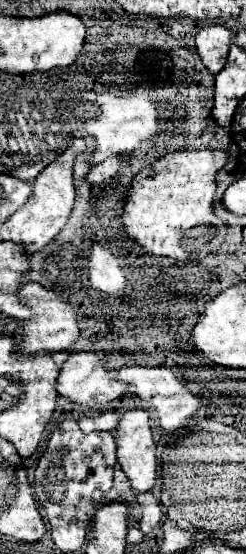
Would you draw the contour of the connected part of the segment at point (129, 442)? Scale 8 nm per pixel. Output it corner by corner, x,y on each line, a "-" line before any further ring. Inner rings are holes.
132,409
126,411
120,419
120,423
114,429
114,439
116,439
116,461
120,465
120,469
126,473
130,485
134,491
144,493
150,491
156,483
156,467
158,467
158,459
156,459
156,443
150,431
150,417
146,411
142,409

